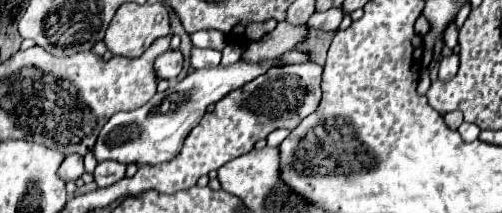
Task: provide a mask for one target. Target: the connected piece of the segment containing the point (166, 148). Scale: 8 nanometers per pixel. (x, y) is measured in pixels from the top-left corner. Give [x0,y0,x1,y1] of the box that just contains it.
[93,56,285,166]

